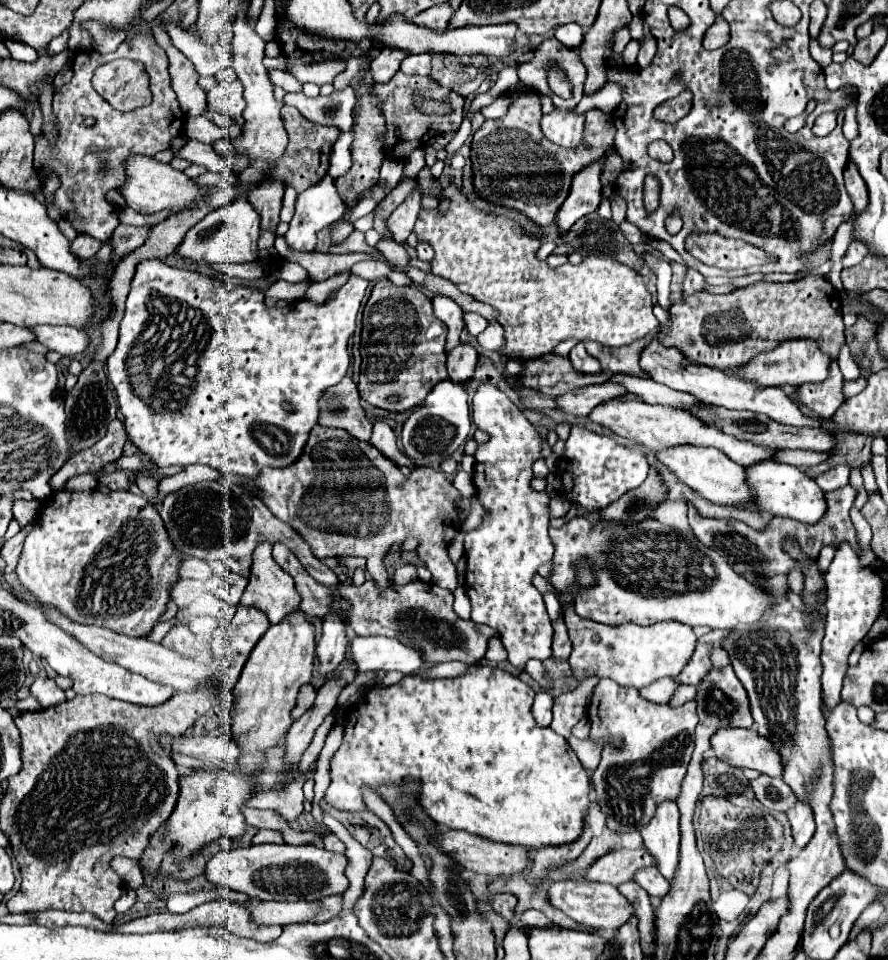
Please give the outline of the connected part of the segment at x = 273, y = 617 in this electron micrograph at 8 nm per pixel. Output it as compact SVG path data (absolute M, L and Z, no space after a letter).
M266 541L260 543L256 547L256 553L252 555L252 573L248 577L248 585L244 589L244 595L242 595L242 605L252 605L252 607L258 607L262 609L270 623L280 623L288 613L300 609L300 595L298 591L294 589L294 579L276 565L276 561L272 559L272 545L268 545Z

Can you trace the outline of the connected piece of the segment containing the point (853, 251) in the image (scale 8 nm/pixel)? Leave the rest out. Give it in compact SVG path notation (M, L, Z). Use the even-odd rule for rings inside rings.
M852 241L848 251L846 251L846 255L842 257L842 265L844 267L852 267L852 265L860 263L866 253L868 253L868 249L864 249L864 245L860 245L860 241Z

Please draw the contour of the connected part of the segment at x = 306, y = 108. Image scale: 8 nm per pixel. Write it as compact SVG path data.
M346 87L344 91L332 93L328 97L314 99L308 99L304 93L286 93L284 103L300 109L300 113L310 121L338 125L340 131L348 131L352 127L352 107L356 103L352 87Z

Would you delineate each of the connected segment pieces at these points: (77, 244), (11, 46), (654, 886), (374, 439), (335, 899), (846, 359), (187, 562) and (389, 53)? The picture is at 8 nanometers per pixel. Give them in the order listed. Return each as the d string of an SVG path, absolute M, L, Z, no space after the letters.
M78 235L72 241L72 253L76 253L76 257L80 257L80 261L90 261L98 253L100 247L102 247L102 243L88 235Z
M6 40L4 42L10 52L11 57L18 61L31 63L38 57L37 51L24 43L10 40Z
M648 867L648 869L638 869L634 881L648 891L648 895L652 895L654 899L662 899L668 891L670 891L670 883L658 873L656 867Z
M374 421L374 427L372 427L372 437L370 437L370 443L380 449L388 459L392 459L396 465L408 465L410 469L416 467L416 463L412 463L398 447L396 443L396 435L392 431L392 427L386 423L386 421Z
M332 895L332 897L324 897L322 899L322 905L324 905L324 911L318 915L316 921L328 921L332 917L336 917L342 909L342 895Z
M846 344L840 350L837 362L846 381L852 381L860 376L859 367L856 365L854 357L852 357L851 351Z
M182 559L180 567L178 567L178 575L182 579L202 579L202 581L206 581L208 577L214 575L214 571L210 569L208 563L204 563L200 559Z
M382 49L380 55L370 63L370 73L376 83L388 83L394 73L400 69L400 61L408 53L398 51L398 49Z

